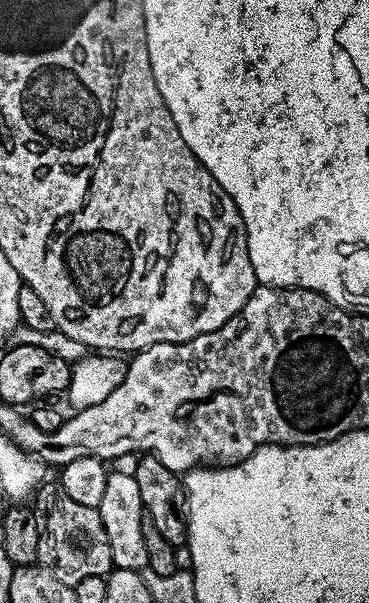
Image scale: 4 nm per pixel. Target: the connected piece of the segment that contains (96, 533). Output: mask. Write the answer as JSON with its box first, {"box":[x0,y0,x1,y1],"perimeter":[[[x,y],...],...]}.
{"box":[33,482,113,585],"perimeter":[[[44,482],[33,496],[33,510],[37,521],[37,531],[40,533],[40,541],[37,544],[38,562],[47,570],[52,571],[60,581],[72,585],[81,581],[81,577],[106,576],[112,570],[113,564],[109,537],[105,537],[105,525],[99,516],[99,508],[90,508],[87,505],[81,505],[78,501],[73,501],[58,482],[51,482]]]}

